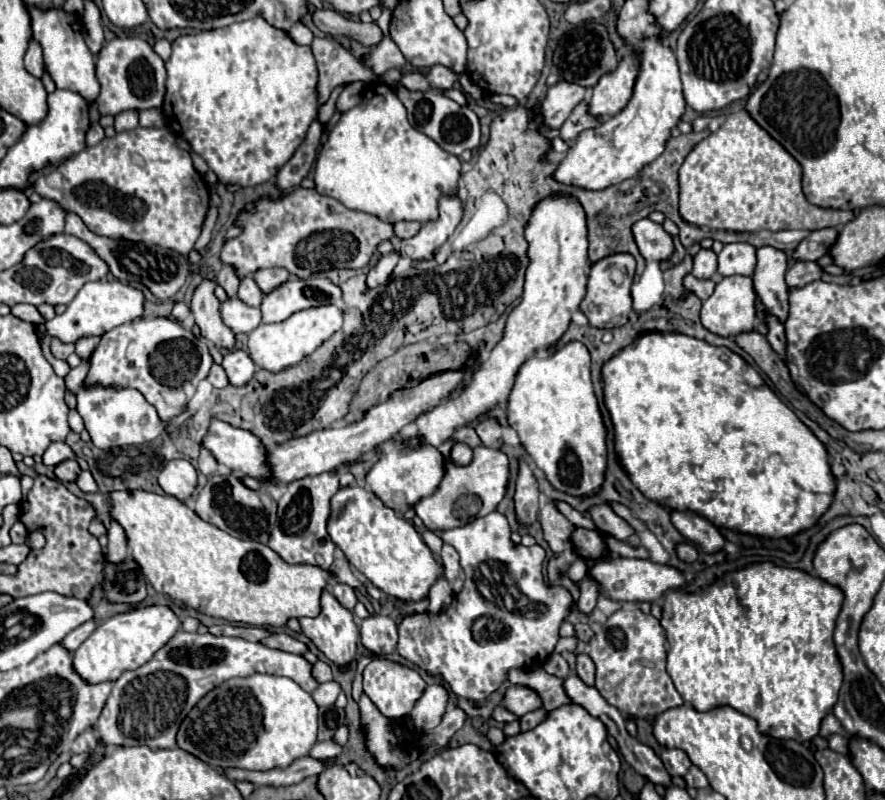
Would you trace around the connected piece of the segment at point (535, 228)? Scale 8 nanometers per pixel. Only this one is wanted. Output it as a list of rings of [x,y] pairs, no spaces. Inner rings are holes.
[[[553,193],[539,199],[525,225],[525,239],[529,245],[529,267],[525,273],[525,291],[521,303],[511,311],[503,339],[491,351],[491,357],[473,373],[473,379],[461,397],[437,405],[433,411],[423,413],[415,421],[419,429],[417,435],[421,435],[425,443],[439,447],[453,435],[455,427],[473,421],[499,401],[507,401],[521,363],[553,345],[567,331],[571,315],[579,309],[579,303],[585,297],[585,273],[591,263],[587,255],[587,219],[581,203],[577,203],[577,197]]]

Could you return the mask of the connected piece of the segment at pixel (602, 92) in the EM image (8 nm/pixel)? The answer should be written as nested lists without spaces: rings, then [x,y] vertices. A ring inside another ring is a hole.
[[[627,55],[613,73],[603,75],[599,83],[593,87],[593,95],[589,99],[589,115],[601,119],[617,115],[631,99],[637,71],[637,57]]]

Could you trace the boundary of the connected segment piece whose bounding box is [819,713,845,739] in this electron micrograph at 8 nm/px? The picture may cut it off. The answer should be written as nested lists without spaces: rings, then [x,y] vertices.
[[[833,713],[825,715],[825,719],[821,721],[821,731],[819,731],[819,735],[827,739],[831,733],[845,733],[845,729],[841,727],[841,723],[837,723],[837,717],[835,717]]]

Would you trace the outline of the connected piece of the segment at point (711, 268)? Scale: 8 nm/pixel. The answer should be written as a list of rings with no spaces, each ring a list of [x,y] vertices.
[[[701,249],[693,259],[693,275],[697,279],[709,279],[717,269],[717,255],[713,249]]]

